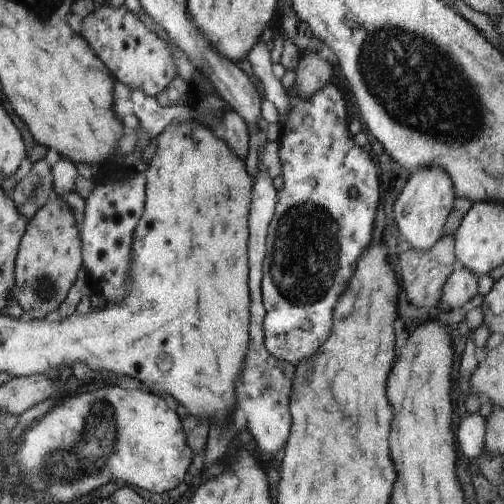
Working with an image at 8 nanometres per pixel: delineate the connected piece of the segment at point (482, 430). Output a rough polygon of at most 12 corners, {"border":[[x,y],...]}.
{"border":[[460,416],[454,440],[466,458],[485,450],[486,419]]}

